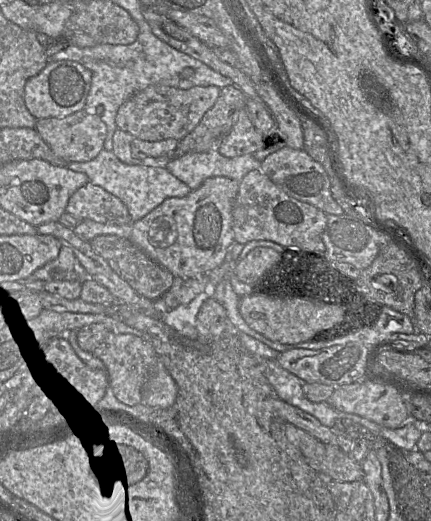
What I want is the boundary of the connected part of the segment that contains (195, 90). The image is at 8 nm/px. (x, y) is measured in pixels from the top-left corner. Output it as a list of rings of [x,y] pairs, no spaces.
[[[151,85],[128,98],[118,109],[116,125],[119,130],[144,141],[176,139],[180,141],[200,123],[220,93],[216,86],[195,86],[181,90],[165,85]]]

